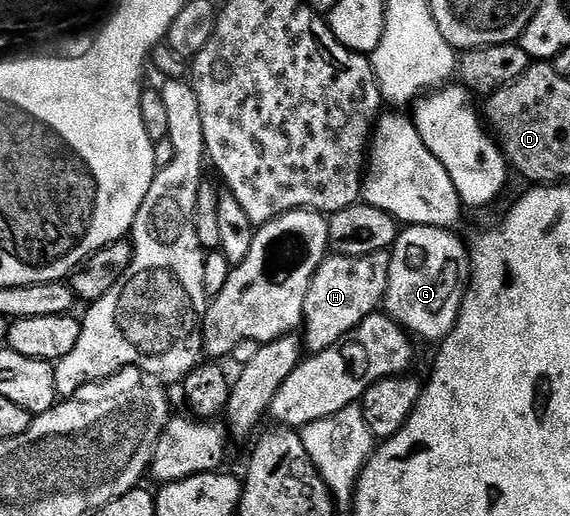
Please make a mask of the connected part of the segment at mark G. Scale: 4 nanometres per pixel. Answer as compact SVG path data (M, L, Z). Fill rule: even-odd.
M411 225L398 232L397 242L389 253L389 286L385 292L383 309L414 338L422 337L425 341L440 343L457 326L457 317L461 313L461 304L471 276L471 266L466 242L464 245L455 234L439 227Z

